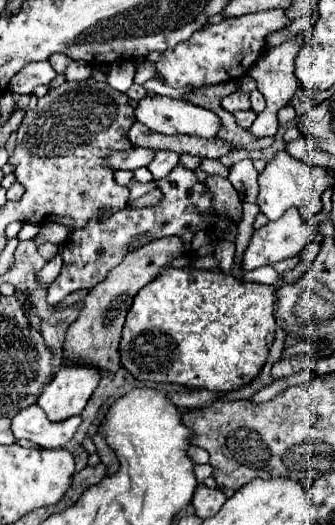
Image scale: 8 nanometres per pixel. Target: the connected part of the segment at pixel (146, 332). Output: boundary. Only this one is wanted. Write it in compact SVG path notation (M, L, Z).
M168 268L164 270L162 276L154 278L148 282L134 298L132 308L126 316L124 332L122 332L122 342L120 342L120 356L122 356L122 366L140 382L162 382L162 384L180 384L188 388L206 388L212 392L230 392L238 390L246 384L250 384L260 370L264 368L268 360L268 352L274 342L274 332L276 332L276 320L274 320L274 288L266 284L254 284L254 282L240 282L232 274L224 274L220 270L186 270L186 268Z

